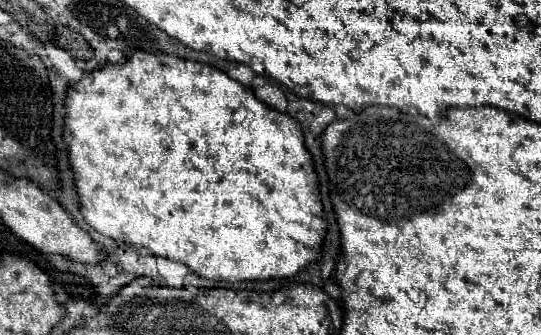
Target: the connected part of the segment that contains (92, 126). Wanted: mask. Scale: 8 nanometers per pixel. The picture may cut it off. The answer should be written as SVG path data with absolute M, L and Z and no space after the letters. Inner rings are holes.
M128 52L126 60L120 64L106 62L102 68L86 72L82 80L70 86L66 96L64 114L66 134L64 144L68 148L68 162L74 174L78 206L84 220L100 234L126 242L130 246L148 248L154 256L164 256L188 266L194 274L208 280L242 282L242 280L268 280L268 278L288 278L302 270L306 264L318 260L318 250L322 236L326 232L326 222L322 218L322 204L318 198L318 180L310 154L304 148L304 136L300 124L288 114L276 112L274 108L260 102L248 88L240 82L228 78L218 68L208 64L192 62L164 52Z

